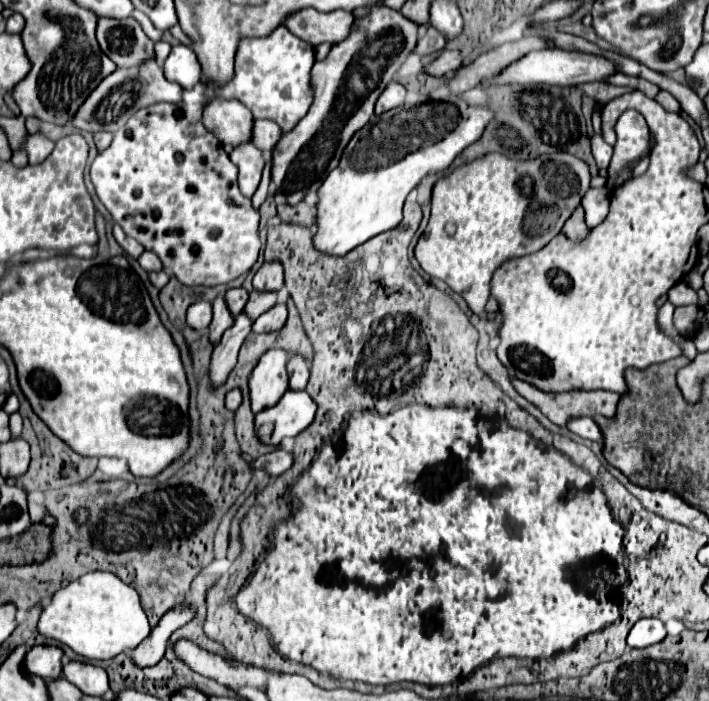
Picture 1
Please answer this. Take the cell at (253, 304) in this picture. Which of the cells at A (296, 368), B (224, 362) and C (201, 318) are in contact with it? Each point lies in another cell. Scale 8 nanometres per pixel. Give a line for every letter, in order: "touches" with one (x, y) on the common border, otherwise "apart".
A: apart
B: touches (247, 316)
C: apart

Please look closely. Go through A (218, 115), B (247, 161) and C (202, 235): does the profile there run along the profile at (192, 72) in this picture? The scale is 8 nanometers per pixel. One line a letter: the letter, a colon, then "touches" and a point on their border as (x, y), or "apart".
A: apart
B: apart
C: touches (191, 86)

